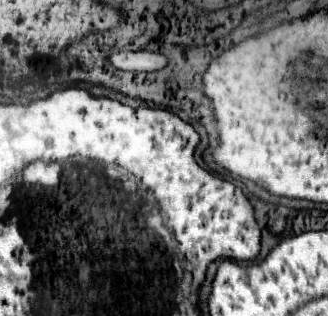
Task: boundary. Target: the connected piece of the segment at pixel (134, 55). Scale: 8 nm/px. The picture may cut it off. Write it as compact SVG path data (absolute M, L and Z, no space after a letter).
M118 52L118 54L112 54L108 62L120 70L152 72L152 70L158 70L156 68L158 64L160 68L166 66L166 56L156 54L156 52Z

